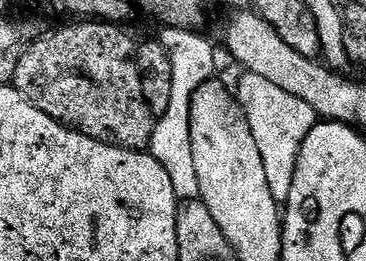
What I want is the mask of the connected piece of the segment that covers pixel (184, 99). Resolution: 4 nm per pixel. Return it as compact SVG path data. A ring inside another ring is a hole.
M163 27L161 31L160 41L166 48L172 62L172 102L169 103L168 112L157 117L148 151L150 155L156 158L156 162L160 162L160 166L164 166L164 170L168 170L168 178L172 178L172 190L176 190L179 201L189 202L200 197L200 182L196 179L196 162L192 162L190 103L196 94L196 90L200 90L200 86L204 86L209 80L215 79L214 48L202 37L202 34L197 34L195 31L188 32L179 28L167 27Z

